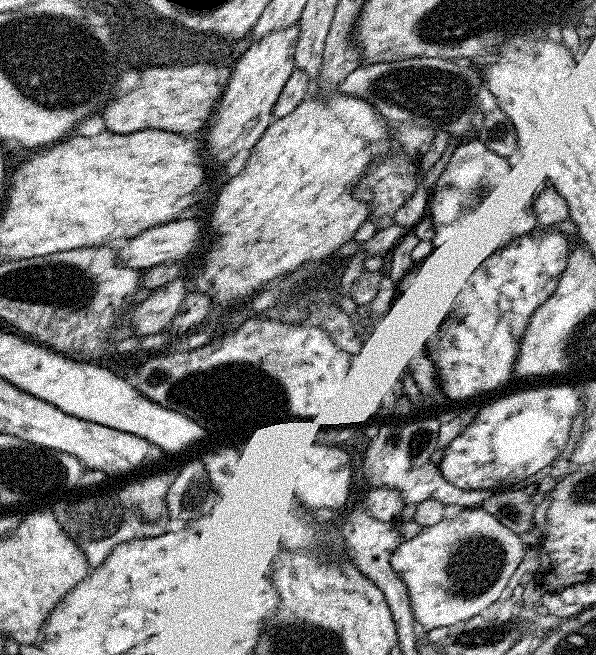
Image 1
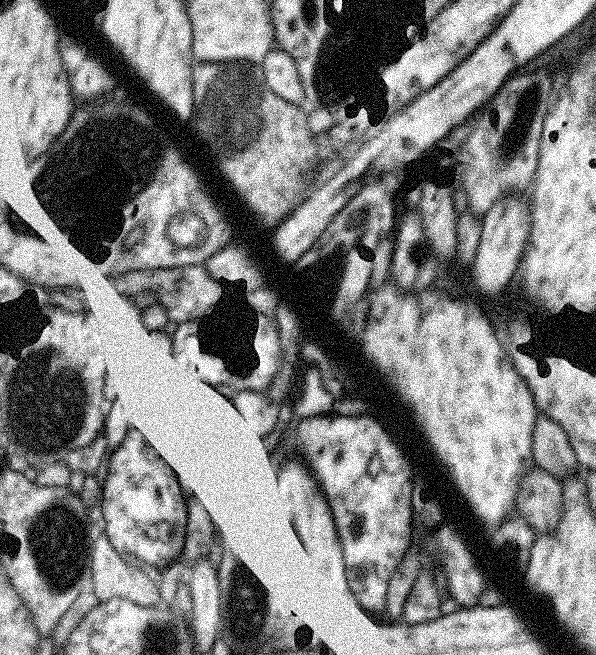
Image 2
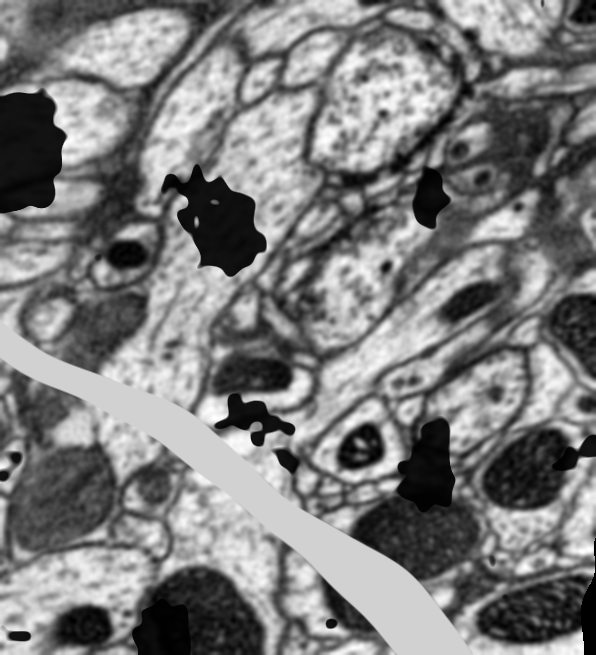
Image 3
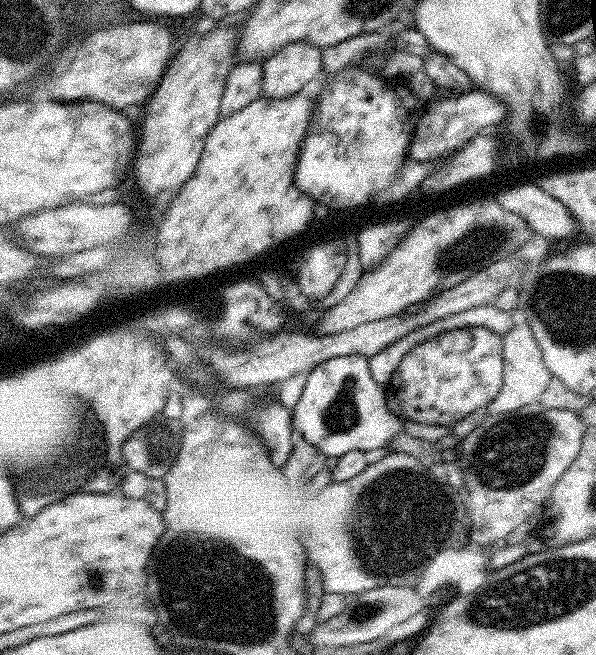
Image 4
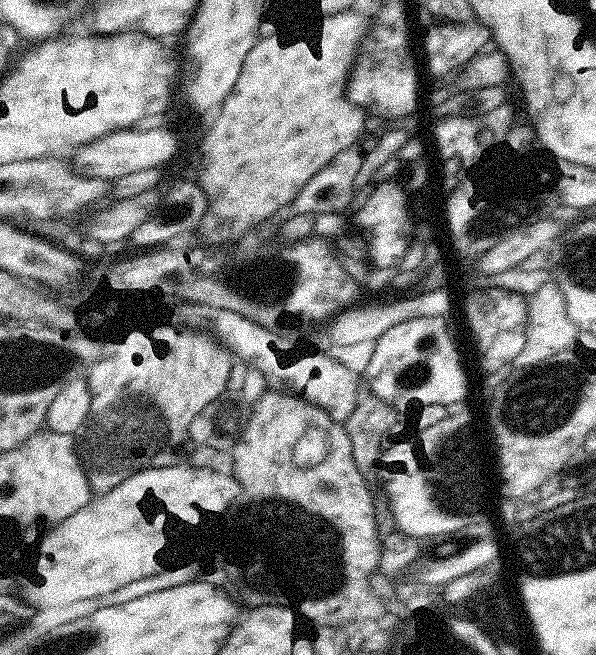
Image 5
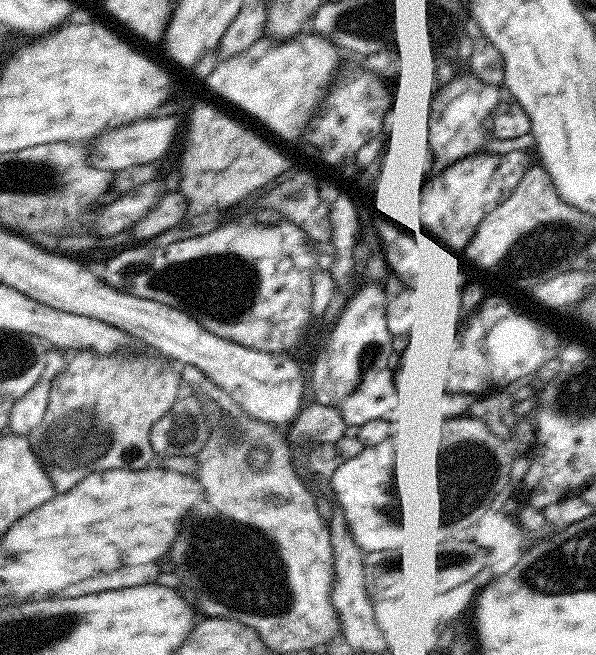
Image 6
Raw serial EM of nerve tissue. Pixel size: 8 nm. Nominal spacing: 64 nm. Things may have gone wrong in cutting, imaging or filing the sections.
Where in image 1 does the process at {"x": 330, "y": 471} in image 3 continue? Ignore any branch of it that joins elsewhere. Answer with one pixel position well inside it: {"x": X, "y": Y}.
{"x": 397, "y": 458}

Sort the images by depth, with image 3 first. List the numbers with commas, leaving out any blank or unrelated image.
3, 4, 5, 2, 6, 1

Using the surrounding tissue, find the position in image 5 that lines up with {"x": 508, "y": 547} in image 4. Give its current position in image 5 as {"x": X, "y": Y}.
{"x": 535, "y": 497}

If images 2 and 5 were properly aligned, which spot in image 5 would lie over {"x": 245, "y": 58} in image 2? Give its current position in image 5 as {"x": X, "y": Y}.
{"x": 75, "y": 453}

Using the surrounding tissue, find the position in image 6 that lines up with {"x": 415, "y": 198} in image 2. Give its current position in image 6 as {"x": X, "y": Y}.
{"x": 97, "y": 242}

